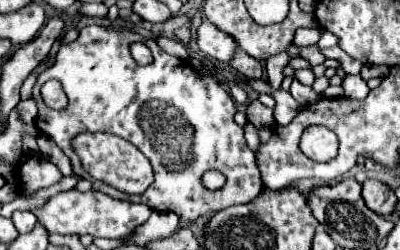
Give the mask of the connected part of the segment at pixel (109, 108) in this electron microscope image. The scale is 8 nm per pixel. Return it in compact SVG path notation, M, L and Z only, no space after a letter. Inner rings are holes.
M88 25L84 29L80 29L80 35L76 41L72 41L70 45L62 45L56 53L56 59L52 63L52 67L48 67L46 71L42 71L38 75L38 81L32 89L32 99L38 103L38 117L36 117L36 127L48 135L62 151L64 155L70 159L74 175L76 177L84 177L84 169L78 169L78 157L70 147L70 141L76 133L82 131L106 131L112 135L118 135L126 141L130 141L132 145L136 145L152 163L154 169L154 183L140 195L128 195L122 193L110 185L104 185L102 181L92 179L92 189L94 191L102 191L114 199L126 199L126 201L134 201L134 203L144 203L154 211L172 211L176 213L182 221L196 221L200 217L210 217L214 213L218 213L220 209L232 207L232 205L242 205L242 203L250 203L254 197L258 197L258 193L262 191L262 179L258 173L258 165L256 165L256 155L250 151L250 147L246 145L244 139L244 131L242 127L234 121L234 113L236 113L236 105L234 99L230 97L230 93L226 89L222 89L222 85L214 79L202 77L192 65L190 61L178 59L168 55L166 51L162 51L154 39L146 39L138 33L134 33L130 27L104 27L104 25ZM132 41L142 41L150 47L154 61L146 67L140 67L132 55L128 45ZM48 79L58 79L64 87L64 93L68 97L68 107L66 109L50 109L46 107L46 103L40 97L40 87L44 81ZM206 171L220 171L226 177L224 187L212 191L206 189L202 185L202 175Z

